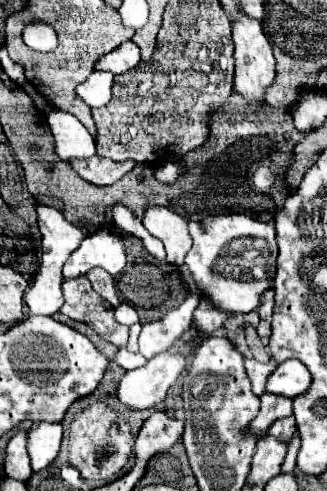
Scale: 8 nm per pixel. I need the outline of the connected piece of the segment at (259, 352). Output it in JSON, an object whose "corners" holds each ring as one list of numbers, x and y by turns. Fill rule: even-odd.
{"corners":[[244,323,244,335,246,335,246,343,248,343,254,359,258,359,260,363,266,363,270,357,268,357,266,349,264,349,264,345,262,345,256,329,254,329,250,323]]}

